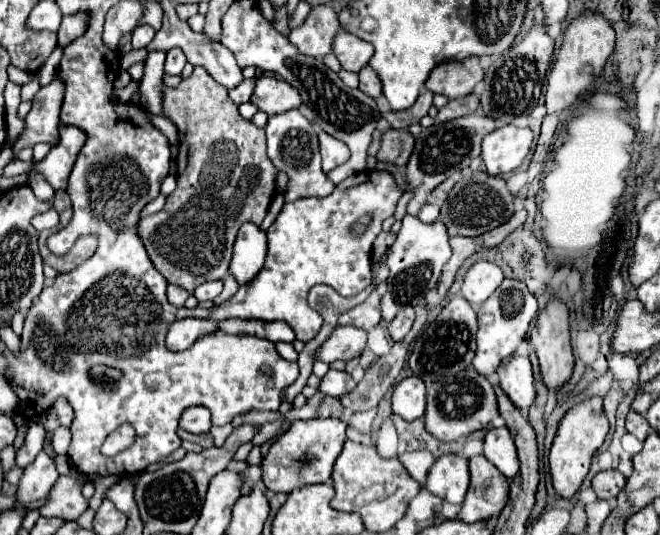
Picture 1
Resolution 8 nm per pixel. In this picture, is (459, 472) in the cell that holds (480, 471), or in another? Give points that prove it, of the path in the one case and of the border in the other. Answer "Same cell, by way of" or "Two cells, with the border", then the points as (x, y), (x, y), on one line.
Two cells, with the border (461, 504), (463, 504), (463, 501), (465, 500), (465, 495), (467, 494), (470, 485), (468, 461)

